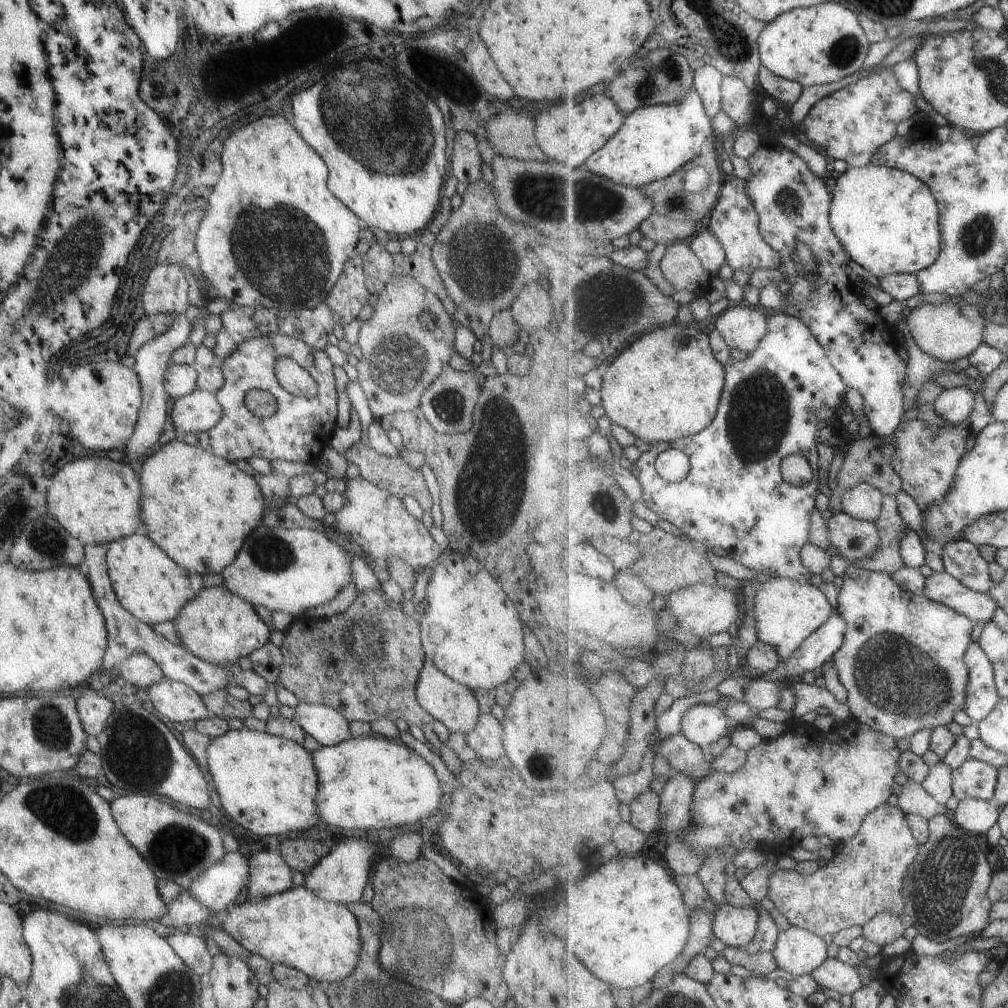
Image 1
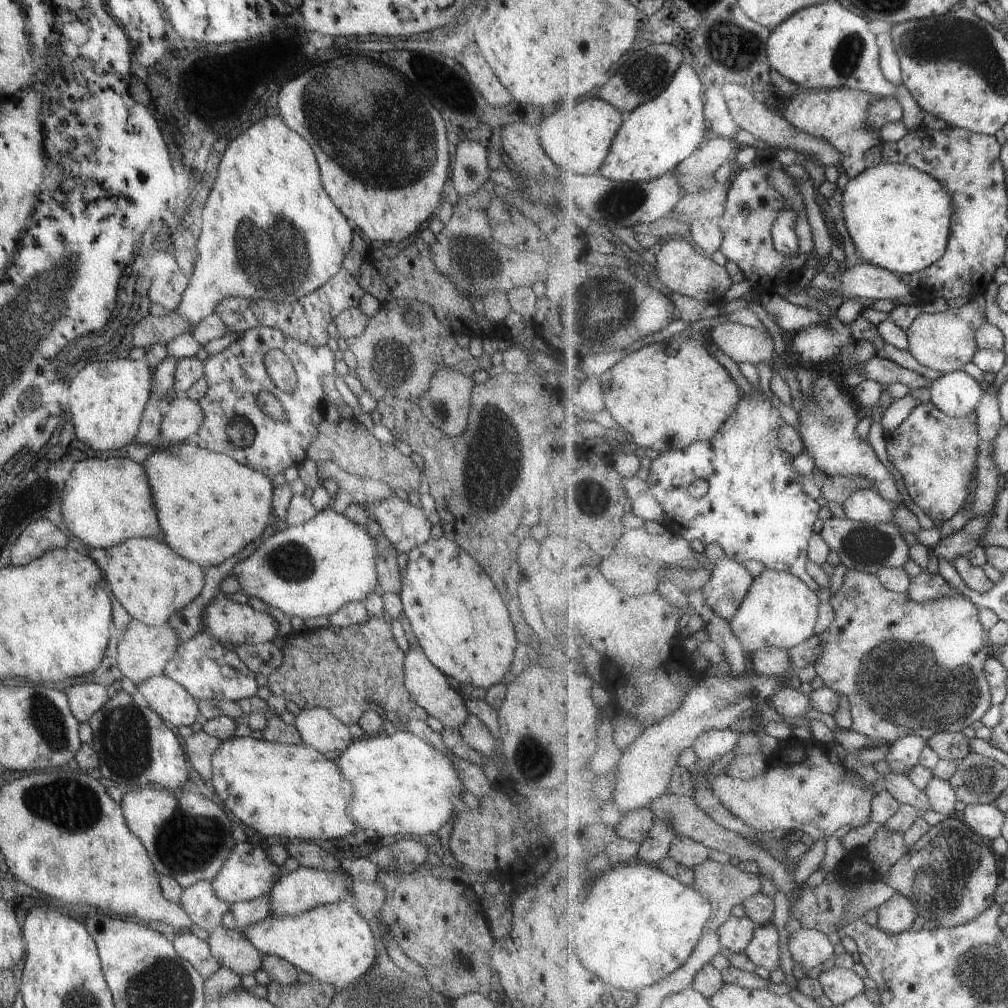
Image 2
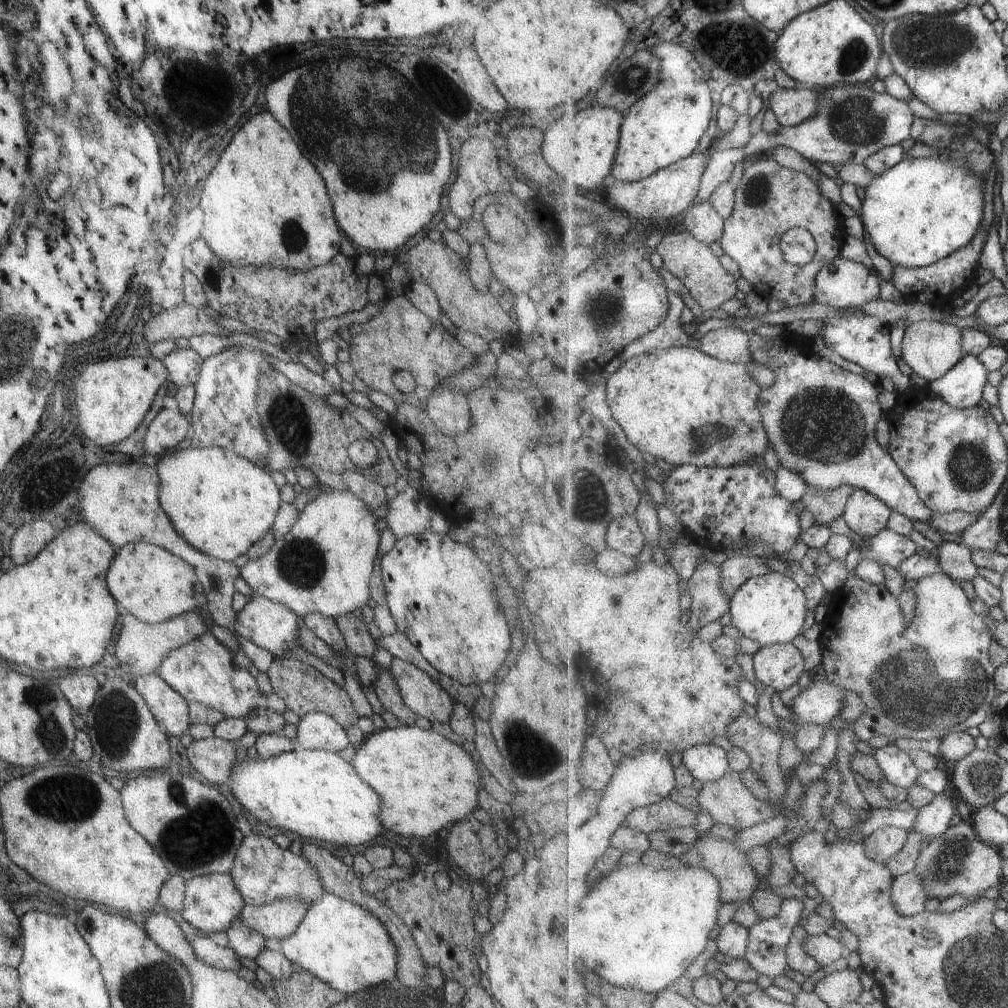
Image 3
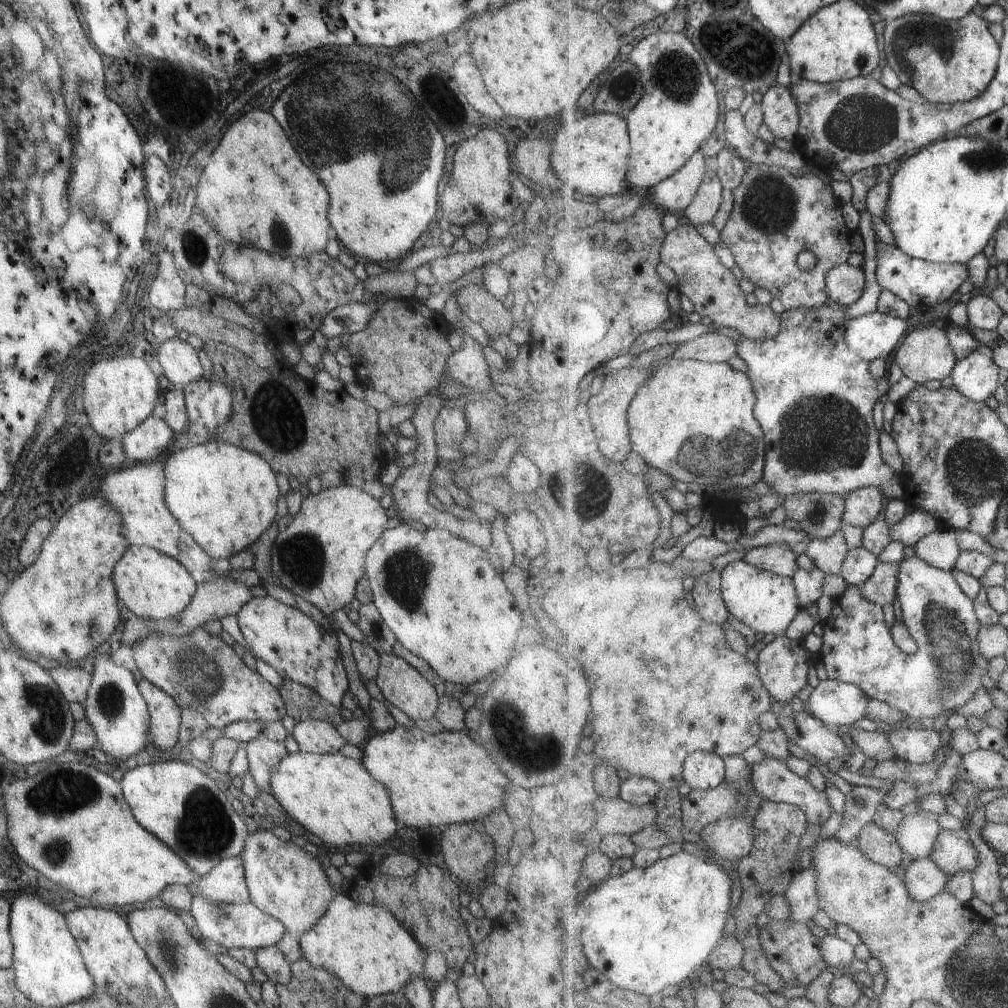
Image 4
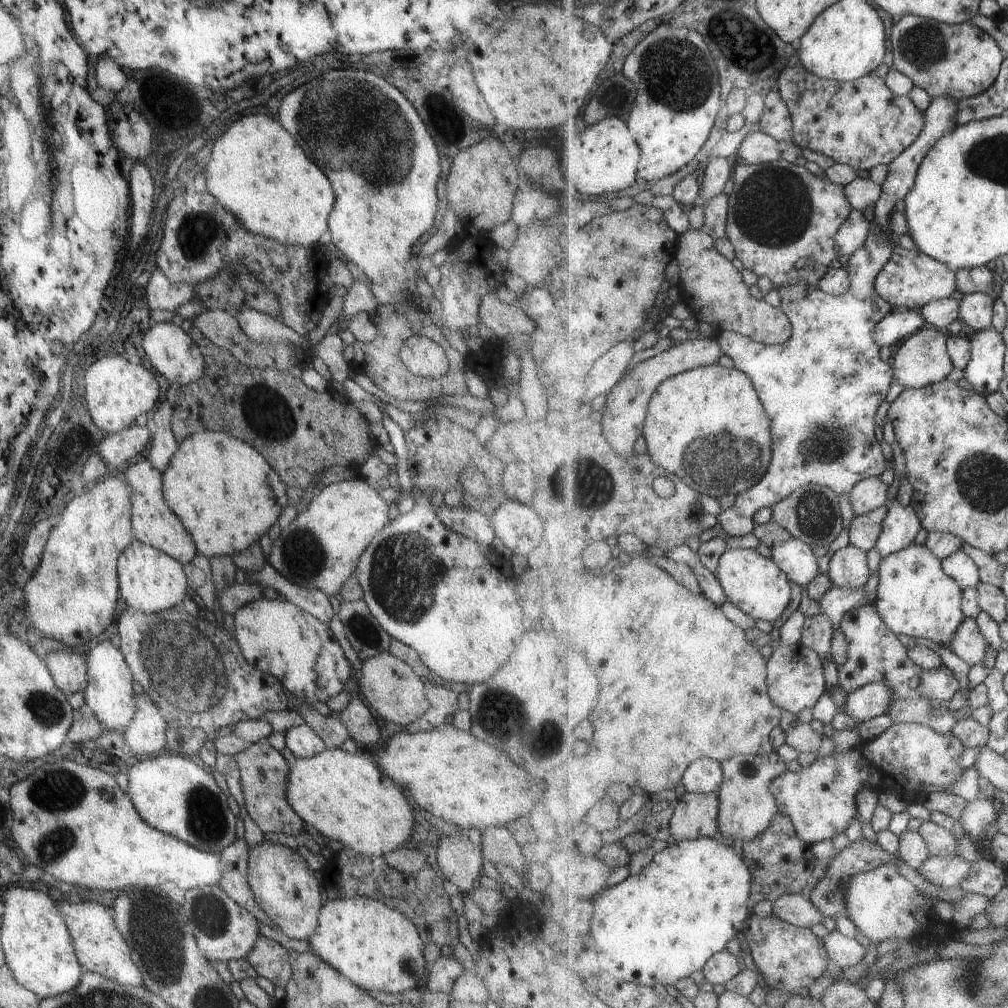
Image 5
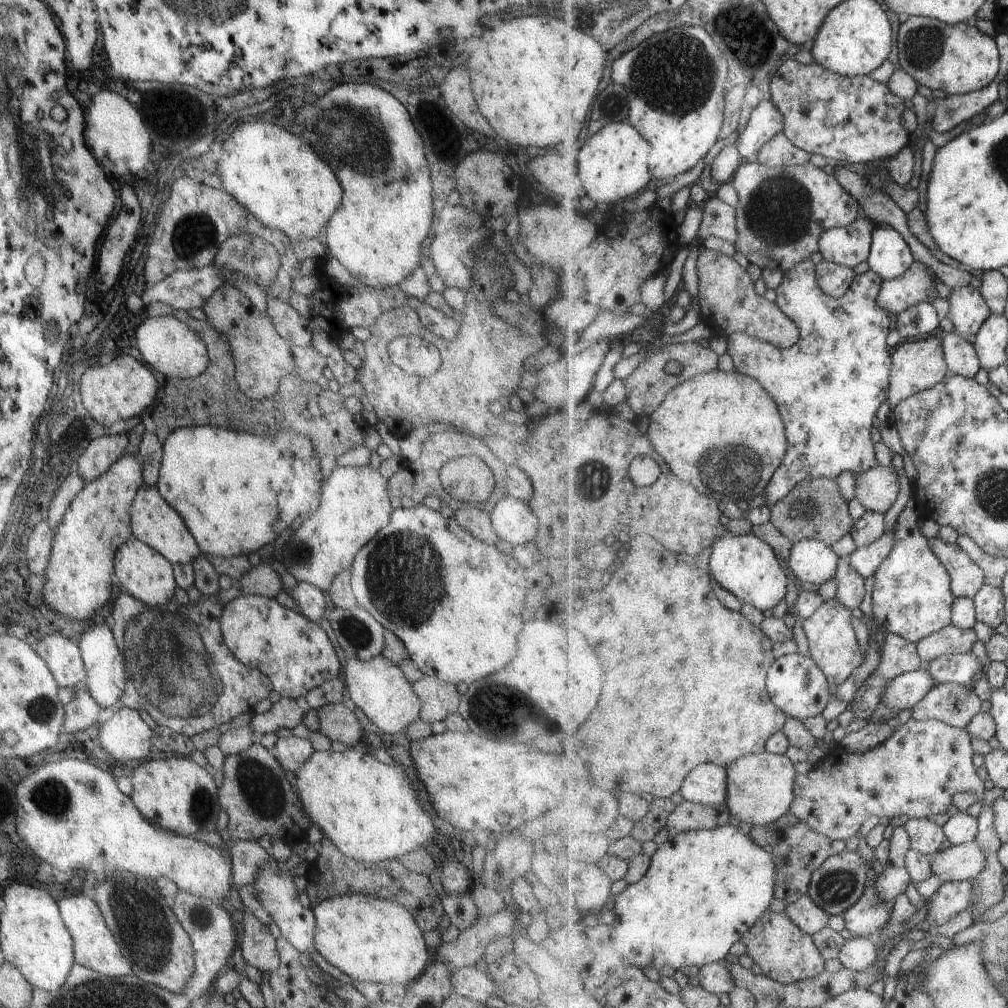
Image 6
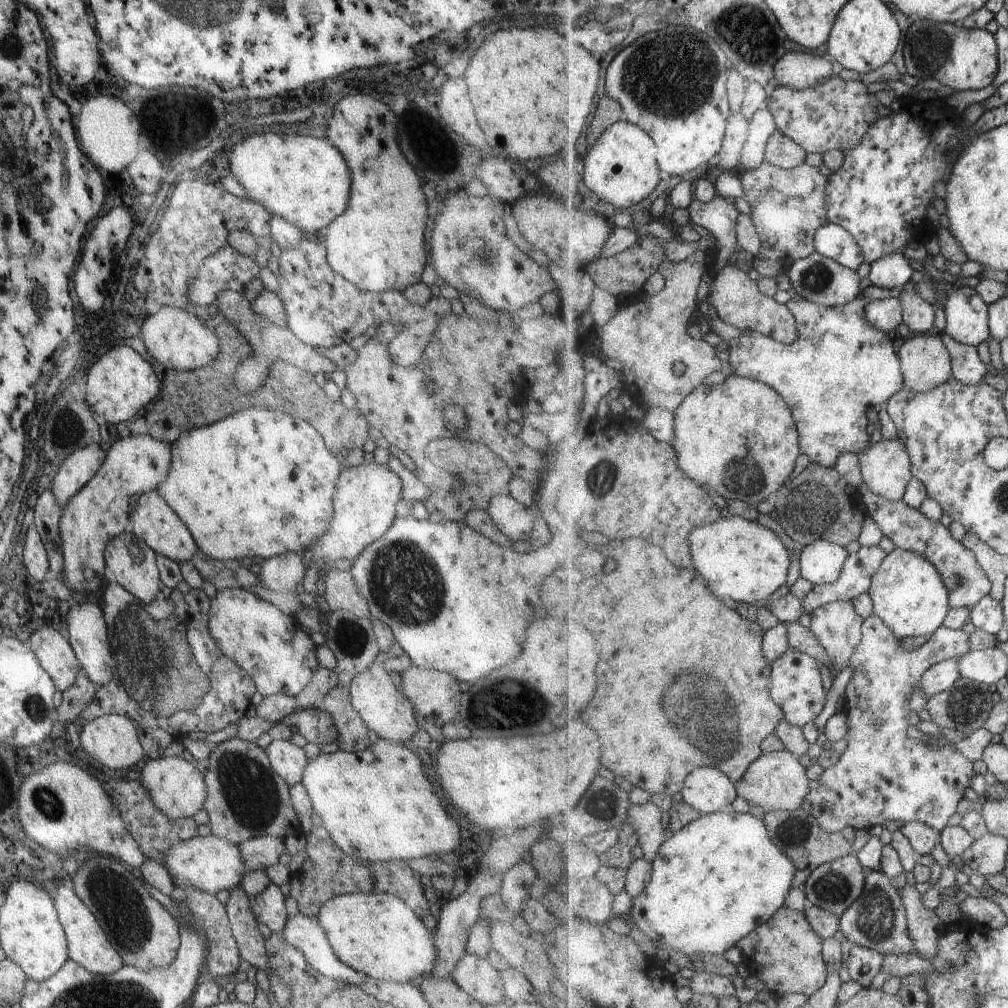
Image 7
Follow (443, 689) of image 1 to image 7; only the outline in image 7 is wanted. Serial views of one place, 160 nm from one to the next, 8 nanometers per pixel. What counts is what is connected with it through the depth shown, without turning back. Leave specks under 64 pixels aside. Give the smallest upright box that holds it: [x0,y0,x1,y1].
[346,662,418,744]

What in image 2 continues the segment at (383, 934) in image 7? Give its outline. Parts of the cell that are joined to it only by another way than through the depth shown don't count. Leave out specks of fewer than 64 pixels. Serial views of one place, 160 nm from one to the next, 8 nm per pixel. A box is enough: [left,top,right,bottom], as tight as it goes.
[242,898,376,990]

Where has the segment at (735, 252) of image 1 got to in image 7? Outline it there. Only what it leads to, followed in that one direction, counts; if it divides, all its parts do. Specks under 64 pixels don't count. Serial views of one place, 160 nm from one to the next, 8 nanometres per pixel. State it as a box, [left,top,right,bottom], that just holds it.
[740,163,829,270]

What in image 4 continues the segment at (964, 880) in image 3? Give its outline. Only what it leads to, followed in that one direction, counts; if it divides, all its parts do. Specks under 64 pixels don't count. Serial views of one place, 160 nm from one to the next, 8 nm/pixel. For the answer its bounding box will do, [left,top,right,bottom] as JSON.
[930,827,981,875]

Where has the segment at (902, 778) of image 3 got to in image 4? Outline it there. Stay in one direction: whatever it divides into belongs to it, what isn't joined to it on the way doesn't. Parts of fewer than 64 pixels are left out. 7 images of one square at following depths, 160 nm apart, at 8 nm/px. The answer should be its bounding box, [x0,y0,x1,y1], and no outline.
[835,786,888,846]

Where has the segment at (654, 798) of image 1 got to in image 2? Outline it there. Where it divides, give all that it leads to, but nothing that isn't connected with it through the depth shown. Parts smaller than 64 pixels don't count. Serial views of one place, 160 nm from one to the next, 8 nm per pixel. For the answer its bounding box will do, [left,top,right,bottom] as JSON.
[616,807,656,844]

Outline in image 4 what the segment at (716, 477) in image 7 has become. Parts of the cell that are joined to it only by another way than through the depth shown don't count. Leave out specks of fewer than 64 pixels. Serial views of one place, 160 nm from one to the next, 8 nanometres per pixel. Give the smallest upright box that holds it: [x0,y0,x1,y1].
[630,358,767,488]

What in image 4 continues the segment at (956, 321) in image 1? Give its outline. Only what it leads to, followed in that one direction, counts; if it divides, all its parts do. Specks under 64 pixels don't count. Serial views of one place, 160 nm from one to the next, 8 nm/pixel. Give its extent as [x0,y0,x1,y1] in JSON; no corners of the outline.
[894,322,958,384]

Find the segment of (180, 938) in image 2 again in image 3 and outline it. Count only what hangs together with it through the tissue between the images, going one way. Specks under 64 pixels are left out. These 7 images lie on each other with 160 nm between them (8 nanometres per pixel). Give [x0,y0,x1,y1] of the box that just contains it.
[189,935,241,972]

